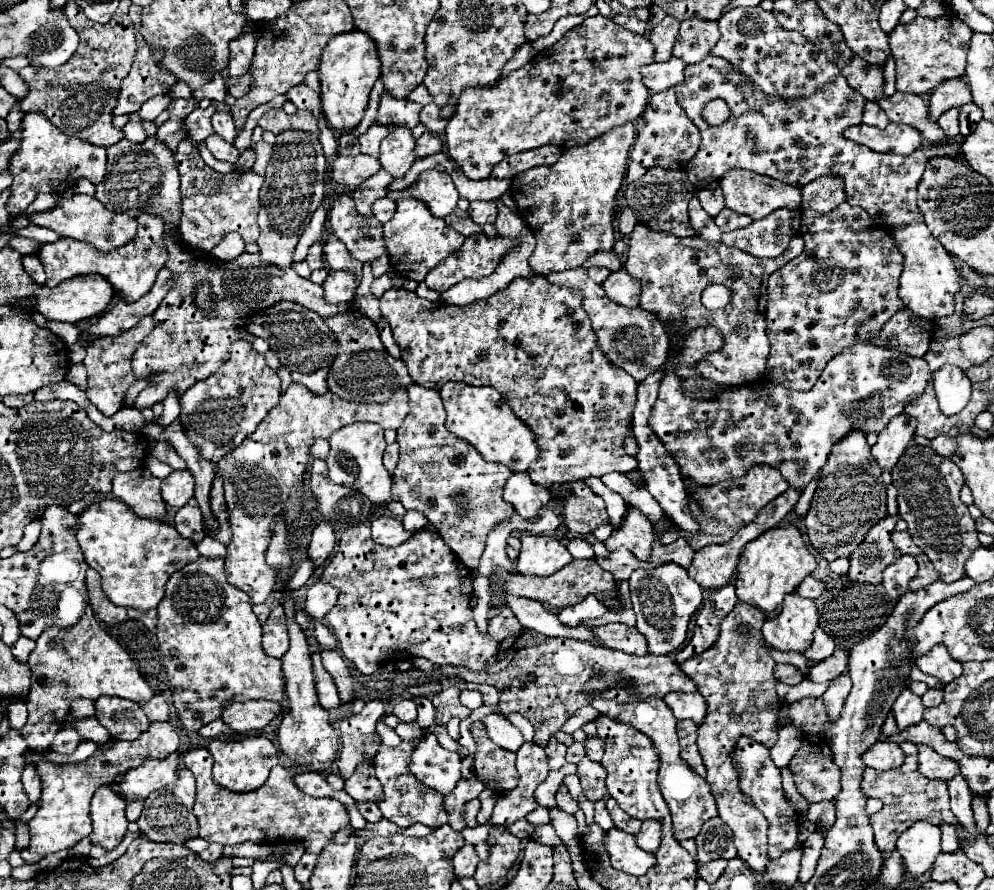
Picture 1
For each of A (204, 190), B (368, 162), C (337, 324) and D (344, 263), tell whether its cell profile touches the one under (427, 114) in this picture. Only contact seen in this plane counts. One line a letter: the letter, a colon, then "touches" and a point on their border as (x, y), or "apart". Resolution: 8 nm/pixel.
A: apart
B: apart
C: apart
D: apart

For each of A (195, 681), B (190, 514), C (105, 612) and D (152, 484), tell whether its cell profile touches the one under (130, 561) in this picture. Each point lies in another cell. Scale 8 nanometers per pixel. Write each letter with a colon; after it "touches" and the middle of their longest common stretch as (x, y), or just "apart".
A: touches (169, 579)
B: touches (183, 536)
C: touches (105, 592)
D: touches (133, 511)

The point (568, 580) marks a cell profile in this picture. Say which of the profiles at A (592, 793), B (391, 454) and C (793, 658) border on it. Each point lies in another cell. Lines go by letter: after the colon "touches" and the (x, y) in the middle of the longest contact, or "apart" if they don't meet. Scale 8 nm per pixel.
A: apart
B: apart
C: apart

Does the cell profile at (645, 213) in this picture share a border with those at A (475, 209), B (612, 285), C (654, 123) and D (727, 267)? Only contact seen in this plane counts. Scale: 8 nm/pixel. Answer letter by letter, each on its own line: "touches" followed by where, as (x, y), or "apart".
A: apart
B: apart
C: touches (664, 168)
D: touches (663, 231)

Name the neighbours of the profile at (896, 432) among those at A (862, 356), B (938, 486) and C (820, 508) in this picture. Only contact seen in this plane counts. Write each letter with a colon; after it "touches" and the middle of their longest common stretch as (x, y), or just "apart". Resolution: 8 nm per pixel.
A: touches (890, 420)
B: touches (901, 455)
C: touches (875, 460)

